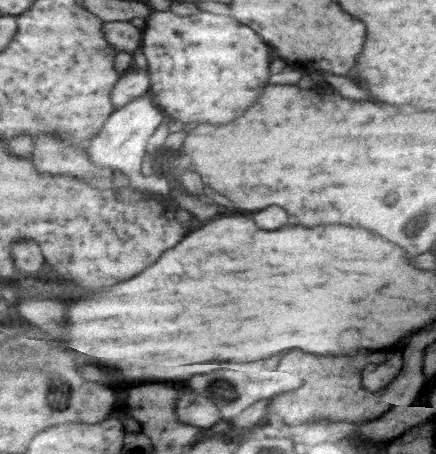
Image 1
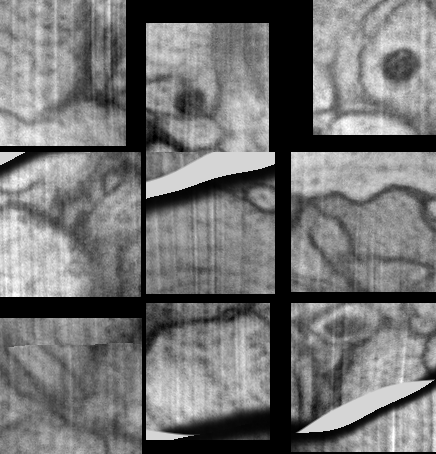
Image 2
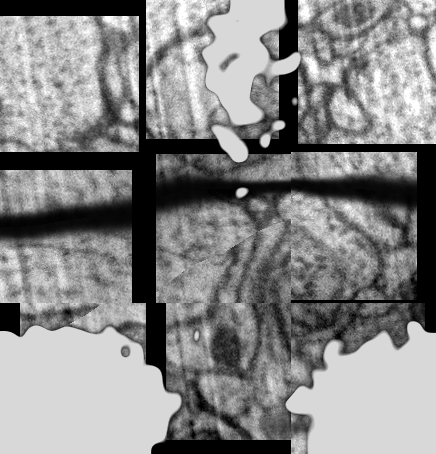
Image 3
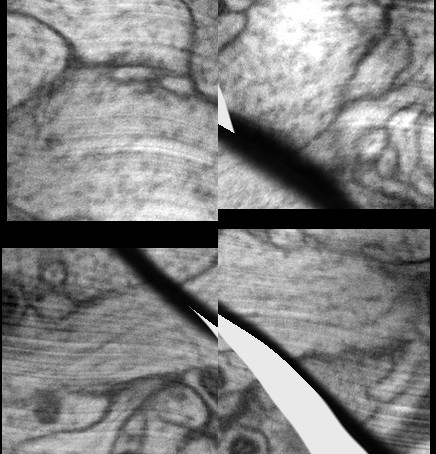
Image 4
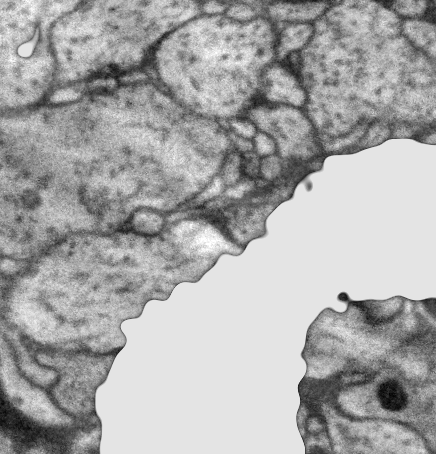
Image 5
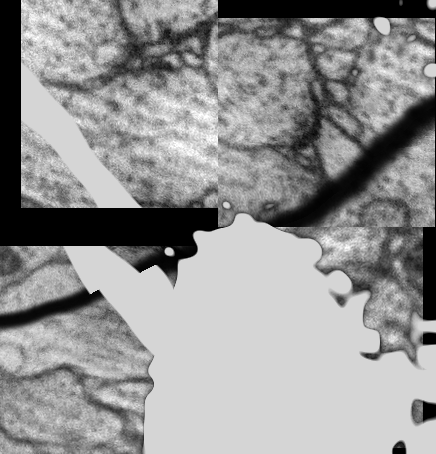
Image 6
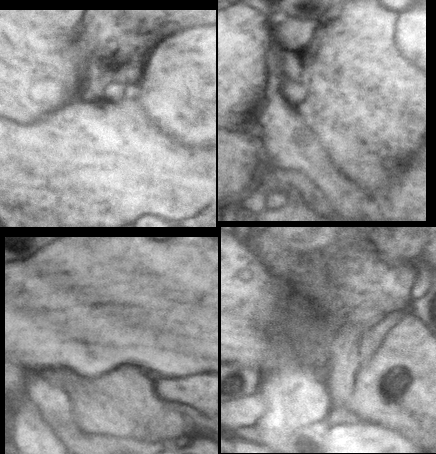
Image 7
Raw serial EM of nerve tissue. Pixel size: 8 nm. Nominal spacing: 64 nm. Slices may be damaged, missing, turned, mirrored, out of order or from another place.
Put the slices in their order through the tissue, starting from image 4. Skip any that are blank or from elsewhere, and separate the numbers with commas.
4, 5, 1, 6, 7, 2, 3

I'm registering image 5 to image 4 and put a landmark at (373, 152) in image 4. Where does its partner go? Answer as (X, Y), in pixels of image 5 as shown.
(265, 150)

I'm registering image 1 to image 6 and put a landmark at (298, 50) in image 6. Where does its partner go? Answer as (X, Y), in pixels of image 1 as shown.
(155, 24)

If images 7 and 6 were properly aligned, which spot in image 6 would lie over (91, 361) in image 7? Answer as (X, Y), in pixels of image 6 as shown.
(24, 366)

